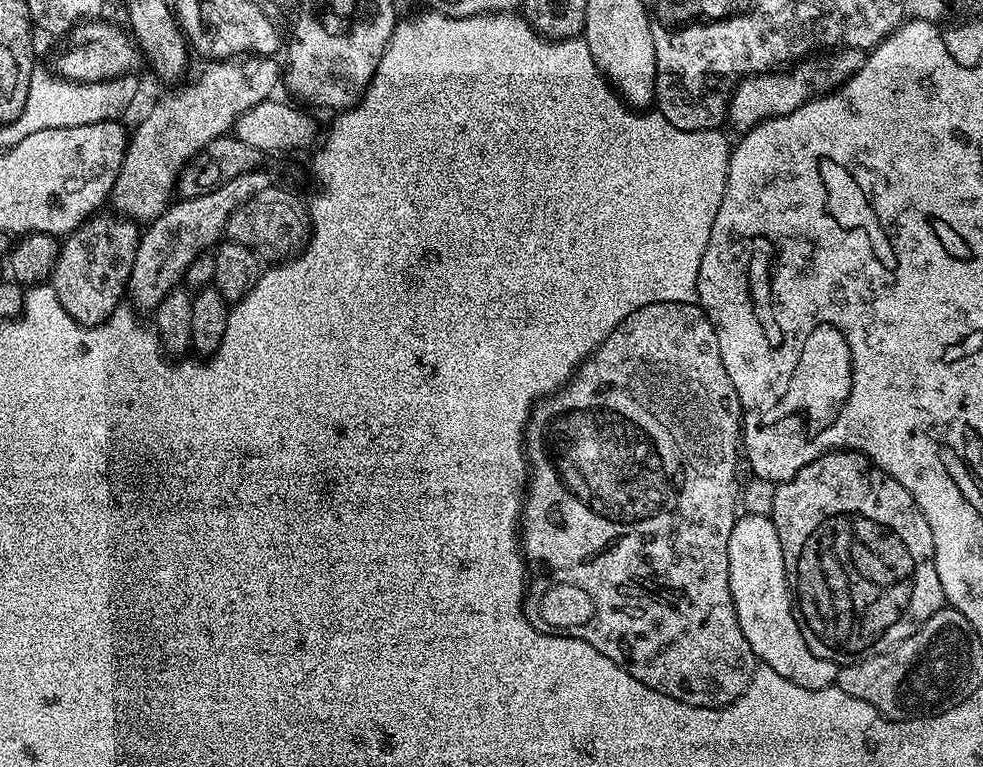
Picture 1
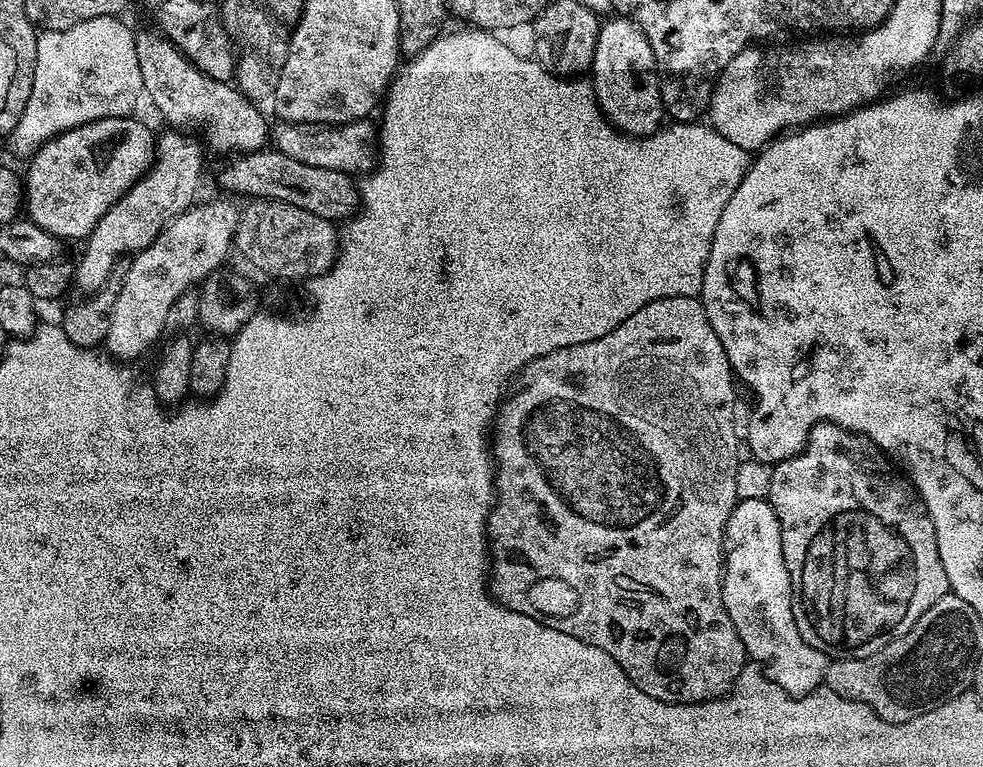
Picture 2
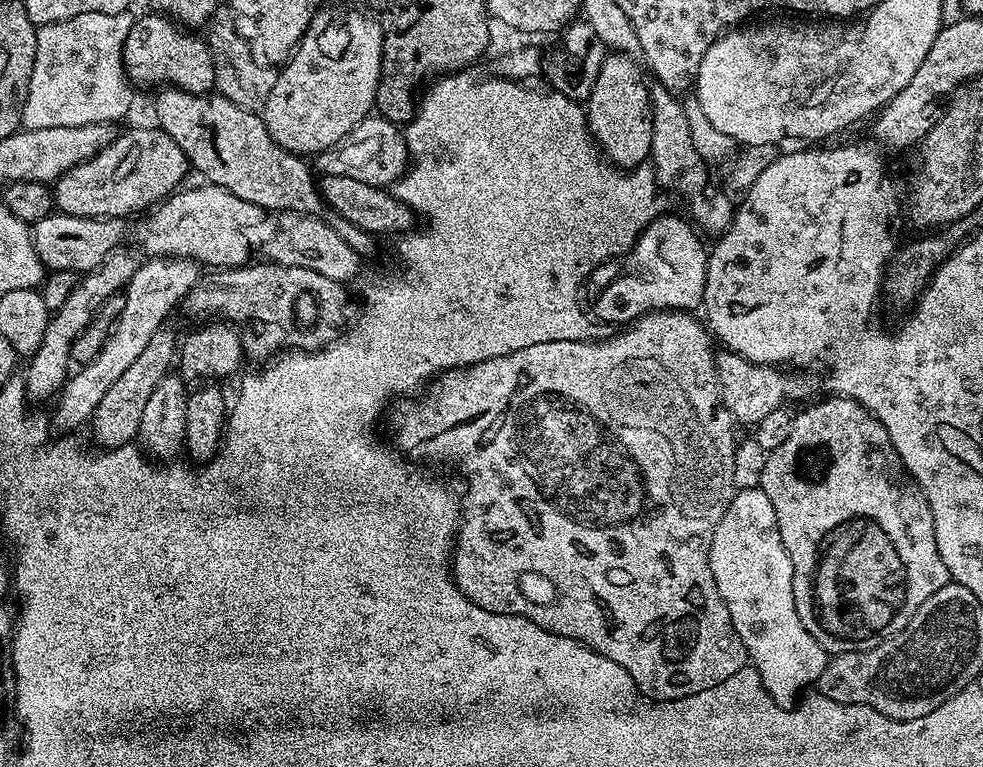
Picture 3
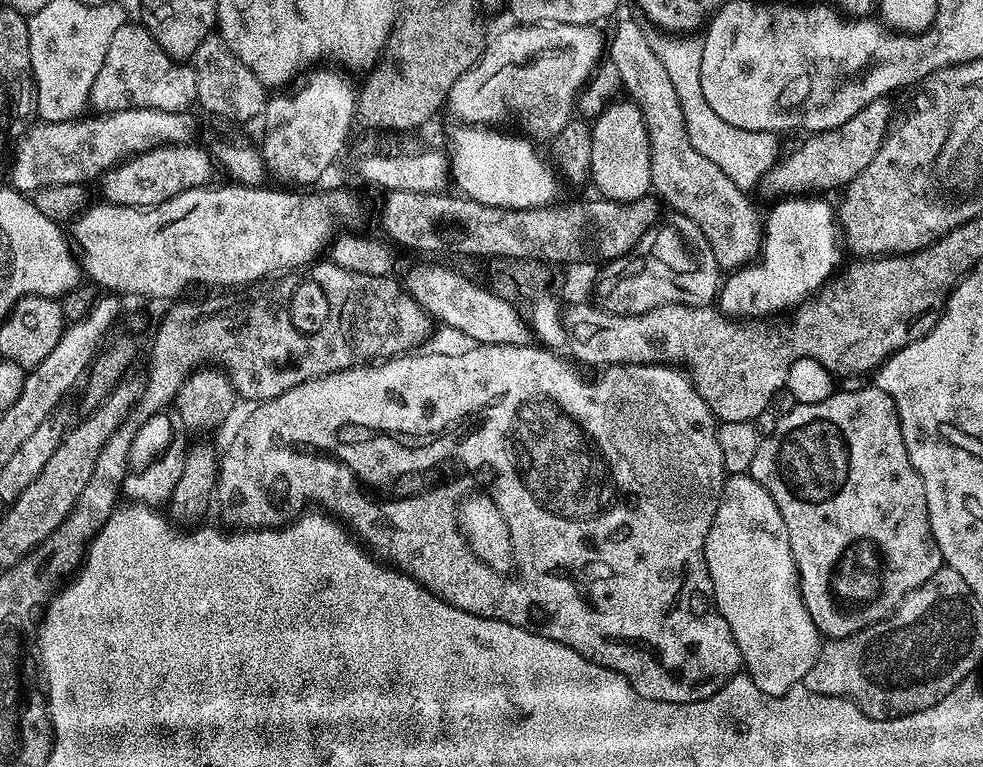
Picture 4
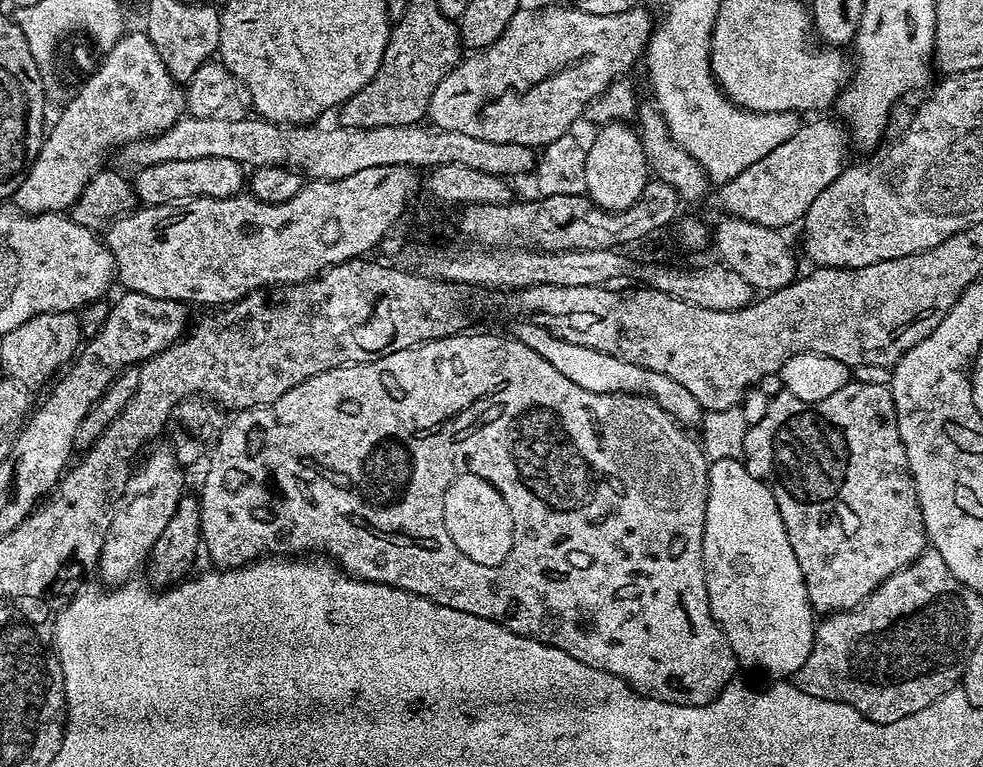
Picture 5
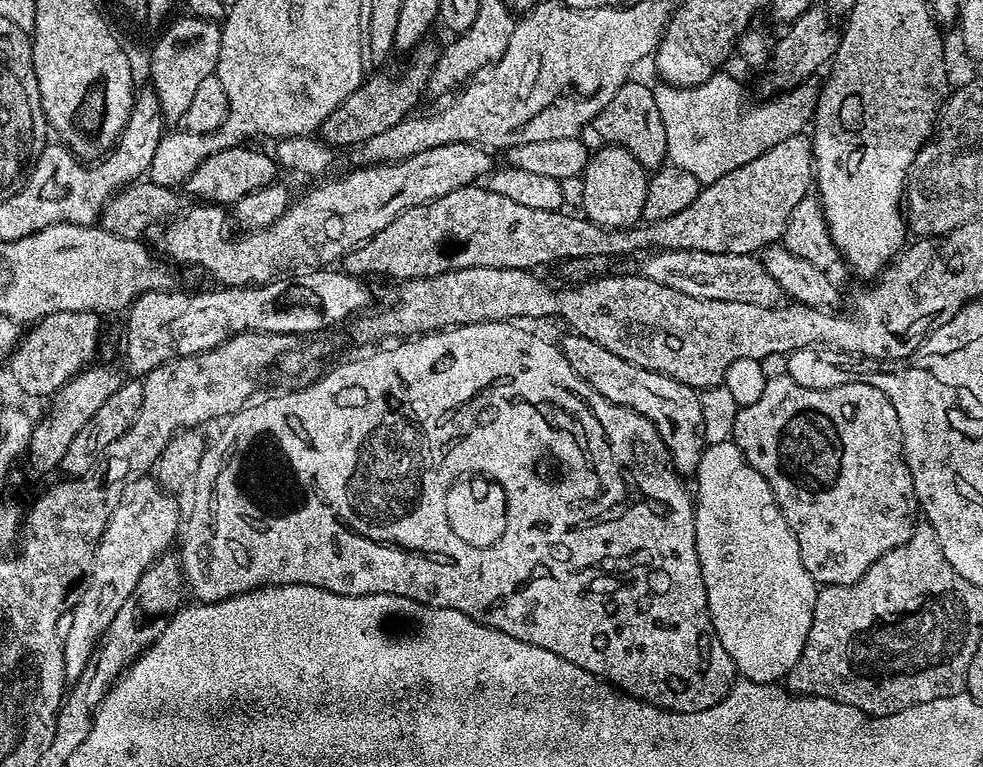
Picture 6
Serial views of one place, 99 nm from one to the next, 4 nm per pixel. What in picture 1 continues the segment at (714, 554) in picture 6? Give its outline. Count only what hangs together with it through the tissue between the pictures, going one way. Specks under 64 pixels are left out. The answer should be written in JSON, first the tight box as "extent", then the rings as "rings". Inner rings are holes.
{"extent":[728,514,838,690],"rings":[[[744,514],[737,519],[734,530],[730,530],[728,561],[730,562],[730,594],[734,598],[734,610],[738,614],[738,626],[742,626],[742,634],[746,634],[746,642],[750,642],[750,650],[757,661],[765,668],[778,670],[782,678],[806,690],[833,687],[838,666],[833,660],[818,658],[818,654],[814,654],[814,650],[806,646],[806,638],[802,638],[802,630],[796,621],[792,593],[788,586],[788,571],[782,558],[782,542],[778,542],[778,530],[774,530],[771,516]]]}

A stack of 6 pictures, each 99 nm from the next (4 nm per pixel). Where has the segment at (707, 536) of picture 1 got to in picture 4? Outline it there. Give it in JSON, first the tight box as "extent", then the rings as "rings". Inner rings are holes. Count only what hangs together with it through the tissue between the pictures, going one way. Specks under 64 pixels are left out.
{"extent":[215,343,742,704],"rings":[[[473,343],[465,352],[424,352],[413,350],[407,354],[381,359],[379,362],[368,362],[363,366],[341,368],[339,372],[329,372],[323,376],[314,376],[310,380],[304,380],[298,386],[286,390],[282,395],[275,396],[273,400],[265,400],[257,403],[256,408],[248,416],[248,421],[236,432],[236,437],[228,444],[228,449],[223,450],[219,457],[219,472],[217,474],[215,499],[220,500],[220,508],[224,516],[232,526],[259,526],[271,528],[283,525],[291,521],[294,514],[299,513],[307,500],[313,500],[313,505],[319,506],[323,511],[339,518],[349,529],[355,532],[361,541],[379,559],[397,567],[416,579],[424,588],[430,588],[434,595],[452,604],[455,608],[466,610],[475,616],[485,616],[491,620],[510,622],[519,628],[528,628],[537,632],[539,636],[550,638],[554,642],[562,642],[570,646],[578,654],[582,654],[587,660],[593,660],[596,664],[606,666],[618,674],[622,674],[634,686],[638,694],[642,694],[651,700],[662,702],[674,702],[685,704],[686,702],[698,702],[714,695],[731,676],[741,671],[742,661],[738,642],[734,642],[734,634],[730,634],[730,626],[726,626],[726,618],[716,609],[714,590],[710,582],[710,570],[706,566],[704,547],[706,546],[706,534],[714,522],[714,514],[718,510],[721,498],[724,497],[724,482],[726,473],[724,470],[724,448],[720,444],[720,433],[716,415],[706,406],[702,394],[698,392],[692,377],[687,371],[673,366],[668,362],[653,362],[650,364],[614,364],[603,369],[601,376],[593,380],[587,380],[574,365],[568,360],[563,360],[556,350],[549,350],[544,346],[527,344],[479,344]]]}

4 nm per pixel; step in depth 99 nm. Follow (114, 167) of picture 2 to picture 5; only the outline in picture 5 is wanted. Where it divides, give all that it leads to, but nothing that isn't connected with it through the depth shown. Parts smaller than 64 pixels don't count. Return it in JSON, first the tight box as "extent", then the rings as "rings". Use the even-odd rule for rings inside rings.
{"extent":[134,158,246,205],"rings":[[[194,158],[158,162],[139,169],[134,176],[134,195],[141,205],[175,204],[182,200],[193,200],[199,196],[206,198],[230,198],[241,195],[246,184],[245,169],[230,158]]]}

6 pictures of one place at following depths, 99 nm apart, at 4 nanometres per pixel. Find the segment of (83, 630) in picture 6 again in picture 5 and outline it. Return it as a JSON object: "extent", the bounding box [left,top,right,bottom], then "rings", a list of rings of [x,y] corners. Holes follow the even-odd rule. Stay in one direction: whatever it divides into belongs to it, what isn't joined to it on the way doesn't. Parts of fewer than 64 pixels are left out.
{"extent":[98,447,186,586],"rings":[[[171,447],[156,448],[148,456],[148,461],[144,465],[137,467],[133,471],[132,477],[126,482],[124,492],[120,496],[120,501],[116,504],[116,509],[110,522],[110,530],[104,539],[104,545],[100,551],[100,562],[98,565],[98,576],[105,580],[105,585],[119,586],[135,577],[136,572],[149,559],[151,548],[158,541],[158,536],[162,534],[169,525],[170,518],[174,515],[174,510],[178,507],[180,499],[186,495],[184,488],[185,469],[176,460],[176,456]]]}

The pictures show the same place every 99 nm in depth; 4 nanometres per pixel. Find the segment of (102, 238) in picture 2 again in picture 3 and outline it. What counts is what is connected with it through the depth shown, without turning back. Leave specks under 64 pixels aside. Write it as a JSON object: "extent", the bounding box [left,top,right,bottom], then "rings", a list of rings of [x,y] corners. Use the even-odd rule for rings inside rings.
{"extent":[22,250,138,401],"rings":[[[113,250],[93,272],[83,273],[79,277],[77,285],[74,286],[74,290],[70,291],[66,302],[60,309],[51,313],[46,326],[46,334],[42,338],[38,350],[33,352],[27,361],[27,364],[29,363],[28,373],[23,373],[22,376],[24,391],[29,401],[48,399],[51,401],[59,393],[73,367],[71,364],[74,363],[72,354],[74,342],[87,330],[90,322],[96,319],[96,315],[101,312],[104,305],[113,299],[112,295],[115,292],[116,295],[123,293],[124,289],[128,287],[133,274],[136,273],[138,260],[135,260],[130,253],[120,251]]]}

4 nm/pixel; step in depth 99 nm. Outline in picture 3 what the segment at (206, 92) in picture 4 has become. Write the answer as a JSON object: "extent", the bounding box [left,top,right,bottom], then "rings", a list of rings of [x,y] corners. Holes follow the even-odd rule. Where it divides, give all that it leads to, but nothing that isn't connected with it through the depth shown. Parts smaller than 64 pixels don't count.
{"extent":[206,6,277,113],"rings":[[[221,6],[218,10],[214,10],[206,25],[208,49],[212,55],[216,75],[215,91],[221,96],[230,98],[230,102],[245,108],[247,112],[259,113],[264,107],[266,98],[270,98],[270,90],[274,90],[277,69],[265,66],[259,59],[256,61],[248,57],[248,44],[240,37],[235,19],[237,20],[237,17],[231,8]]]}

